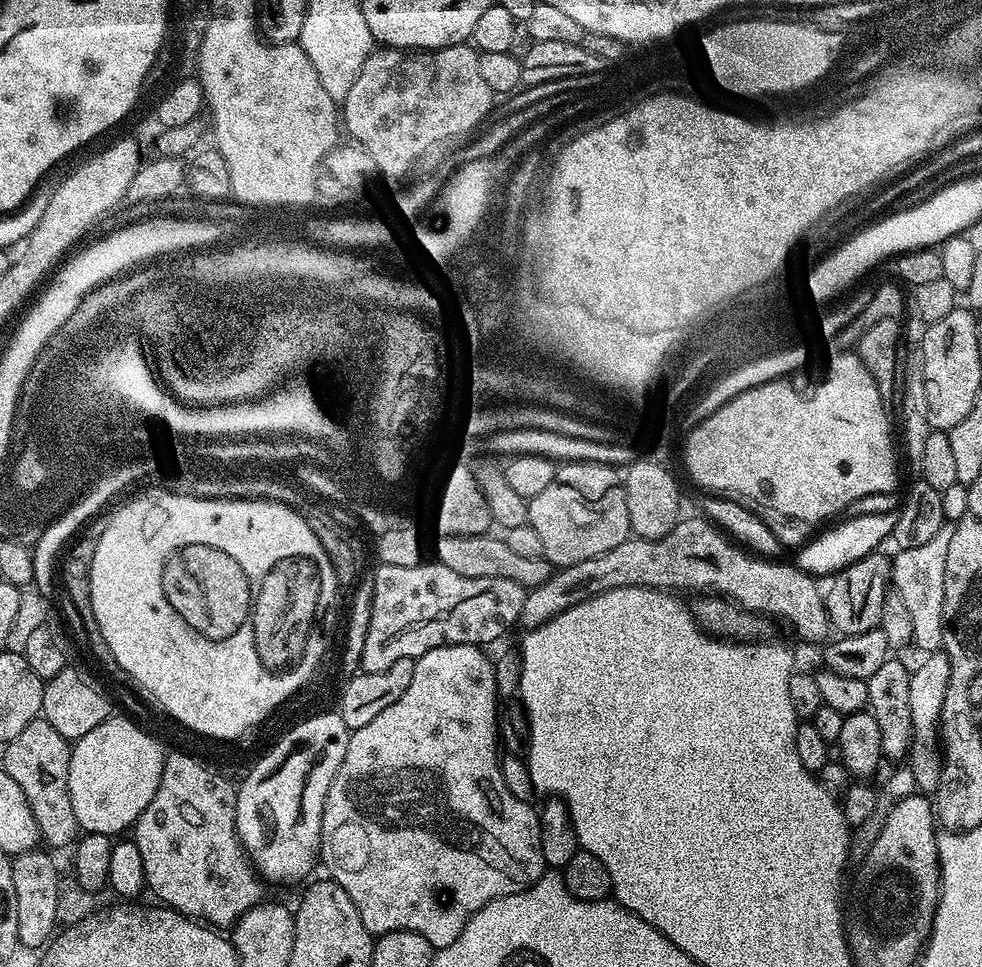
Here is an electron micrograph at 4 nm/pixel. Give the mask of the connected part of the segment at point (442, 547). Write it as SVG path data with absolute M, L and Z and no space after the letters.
M496 534L482 536L446 536L441 535L436 544L435 559L442 566L450 566L450 570L464 575L466 578L510 578L518 582L526 590L531 590L551 578L554 565L545 558L526 558L516 553L507 539L496 537Z

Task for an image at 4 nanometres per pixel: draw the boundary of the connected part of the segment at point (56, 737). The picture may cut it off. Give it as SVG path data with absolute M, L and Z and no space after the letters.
M37 718L18 734L18 738L3 745L4 760L2 766L14 782L18 782L22 794L26 794L26 802L30 802L30 810L34 814L34 822L38 822L41 841L49 849L55 850L69 846L77 839L81 831L78 818L74 818L74 806L70 806L70 758L72 744L50 722Z

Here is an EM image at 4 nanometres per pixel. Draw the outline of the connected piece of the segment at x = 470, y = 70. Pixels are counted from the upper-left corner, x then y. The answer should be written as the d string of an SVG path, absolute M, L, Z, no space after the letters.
M471 43L427 50L405 50L387 46L380 46L375 50L377 52L370 53L361 64L359 61L355 69L350 94L346 94L342 102L342 124L343 127L344 124L348 127L349 134L353 136L349 137L363 152L370 154L377 173L381 177L389 176L395 182L400 182L419 160L456 145L460 136L467 132L475 133L480 128L479 124L483 125L492 116L494 93L482 78L482 69L478 66L480 53Z

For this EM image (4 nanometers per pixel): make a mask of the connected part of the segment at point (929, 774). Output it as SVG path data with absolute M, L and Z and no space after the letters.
M943 650L929 651L925 655L924 661L917 668L911 669L910 678L910 718L914 718L914 730L912 731L912 747L909 749L906 762L914 774L917 789L922 793L935 793L940 787L942 778L942 766L944 757L942 755L942 745L938 739L940 734L940 715L942 714L942 701L946 699L946 686L950 686L950 658Z

